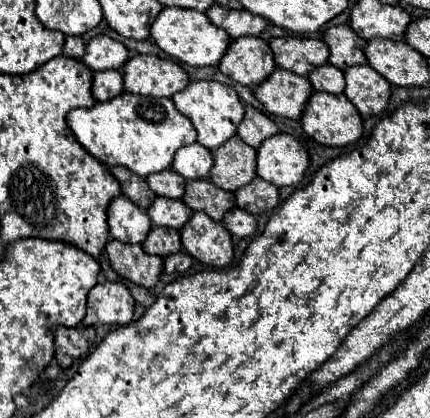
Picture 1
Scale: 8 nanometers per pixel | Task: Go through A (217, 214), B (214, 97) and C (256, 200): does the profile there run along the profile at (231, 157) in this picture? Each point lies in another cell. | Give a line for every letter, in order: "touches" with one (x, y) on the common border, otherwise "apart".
A: touches (219, 186)
B: touches (224, 142)
C: touches (246, 184)

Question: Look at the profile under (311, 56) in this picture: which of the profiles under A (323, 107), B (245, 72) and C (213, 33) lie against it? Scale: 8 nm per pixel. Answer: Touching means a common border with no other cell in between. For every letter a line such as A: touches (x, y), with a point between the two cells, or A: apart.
A: apart
B: touches (272, 54)
C: apart

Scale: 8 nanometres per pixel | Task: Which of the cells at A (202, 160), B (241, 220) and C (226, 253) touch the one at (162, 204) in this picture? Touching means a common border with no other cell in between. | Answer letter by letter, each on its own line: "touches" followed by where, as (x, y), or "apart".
A: apart
B: apart
C: touches (187, 220)

